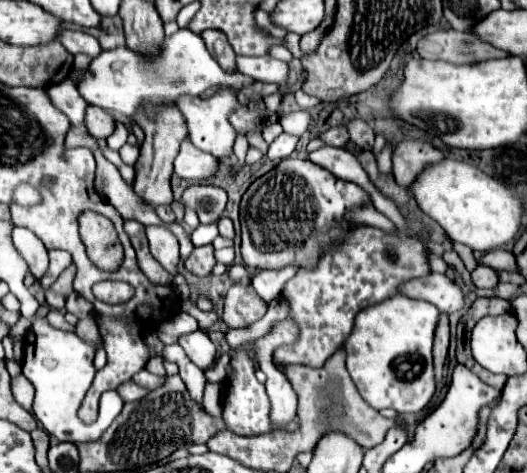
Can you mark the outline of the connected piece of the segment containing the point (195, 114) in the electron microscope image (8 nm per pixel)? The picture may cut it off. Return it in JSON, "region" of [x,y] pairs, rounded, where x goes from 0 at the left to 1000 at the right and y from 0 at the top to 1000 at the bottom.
{"region":[[[419,188],[404,205],[391,209],[391,214],[380,209],[380,205],[345,201],[345,209],[338,209],[334,222],[345,235],[345,243],[353,247],[357,277],[361,277],[361,298],[376,315],[383,315],[383,319],[391,319],[391,323],[398,323],[406,332],[433,332],[433,328],[440,328],[448,277],[433,260],[433,243],[438,243],[452,226],[457,226],[442,190]]]}

